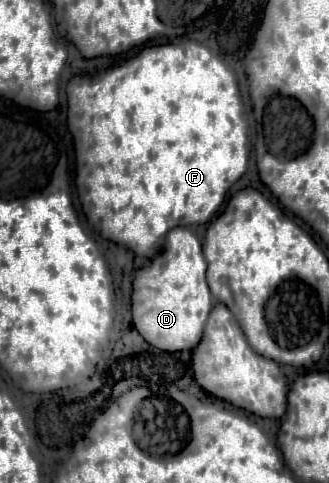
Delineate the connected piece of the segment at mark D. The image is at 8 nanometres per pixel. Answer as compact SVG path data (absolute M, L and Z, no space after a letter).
M177 226L165 236L163 252L133 272L131 318L139 334L155 348L165 352L191 350L199 344L207 316L213 308L205 280L207 262L199 238L185 226Z

